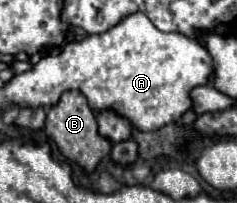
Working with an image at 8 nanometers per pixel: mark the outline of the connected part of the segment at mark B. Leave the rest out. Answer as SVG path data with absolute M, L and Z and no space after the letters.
M67 91L61 95L61 101L57 103L57 107L51 107L47 111L47 121L45 121L45 133L49 139L53 139L59 147L59 151L75 161L87 175L95 171L95 167L99 165L99 161L109 155L111 151L111 143L107 139L103 139L97 133L97 121L95 121L95 113L93 109L87 105L87 99L83 93L79 91Z

